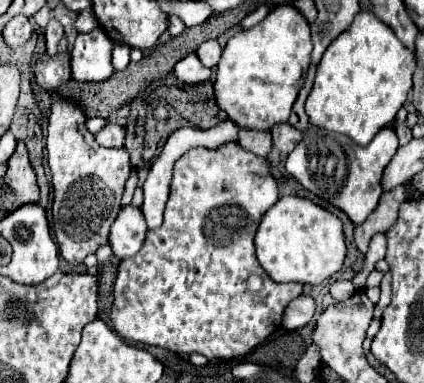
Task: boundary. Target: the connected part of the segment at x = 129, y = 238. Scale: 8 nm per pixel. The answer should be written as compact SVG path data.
M131 204L125 206L117 214L109 234L109 246L113 250L113 256L117 256L119 260L135 256L141 250L145 232L147 232L147 224L141 210Z

